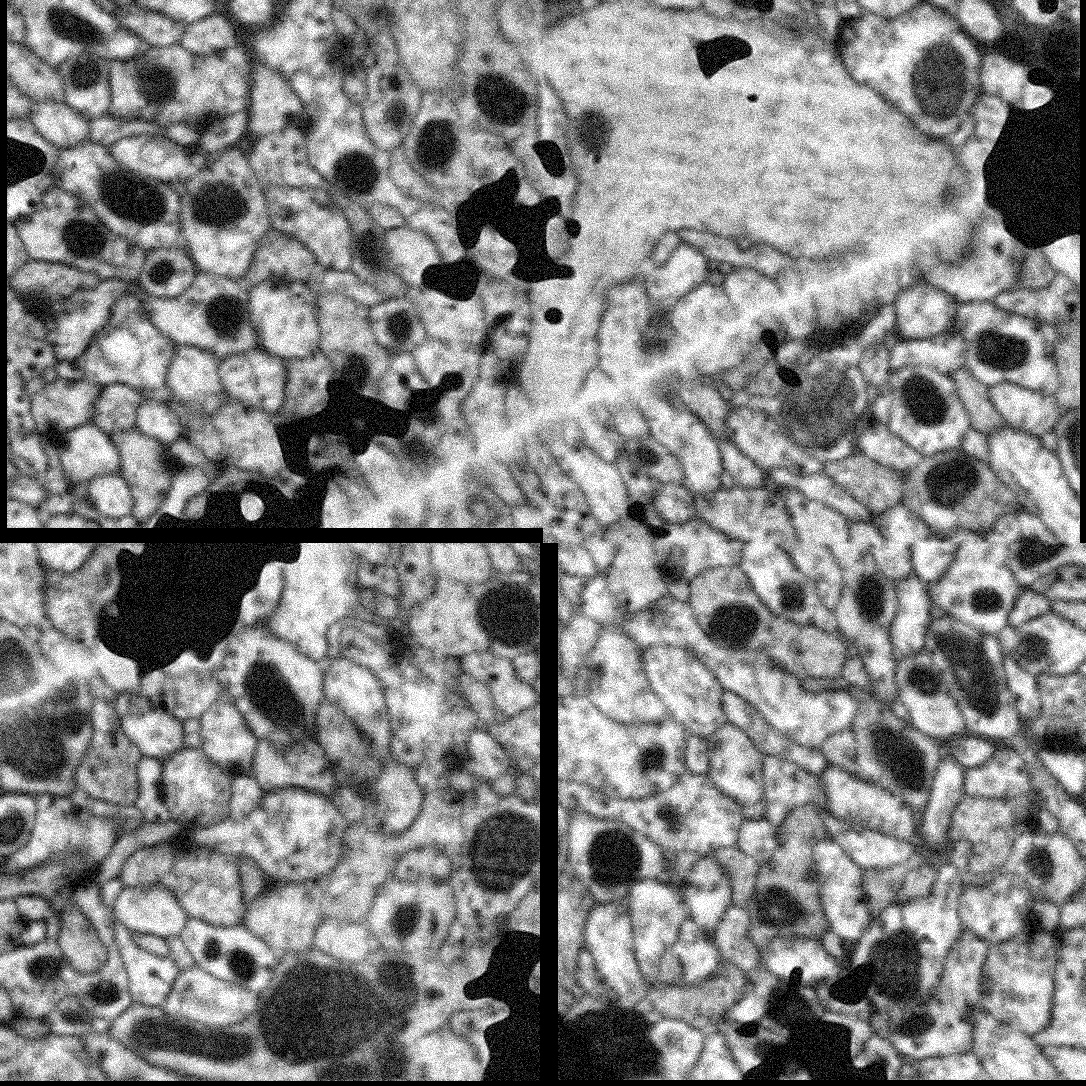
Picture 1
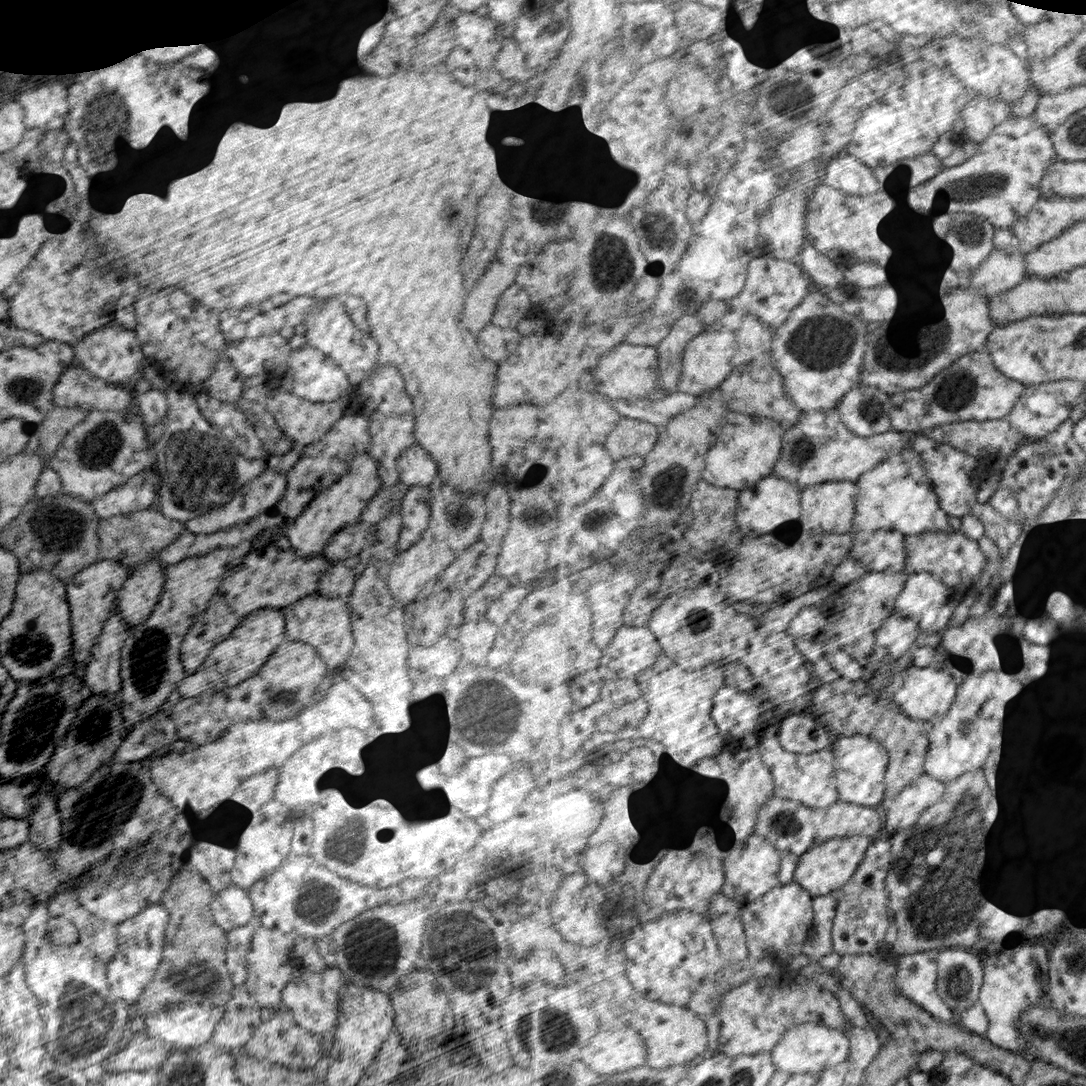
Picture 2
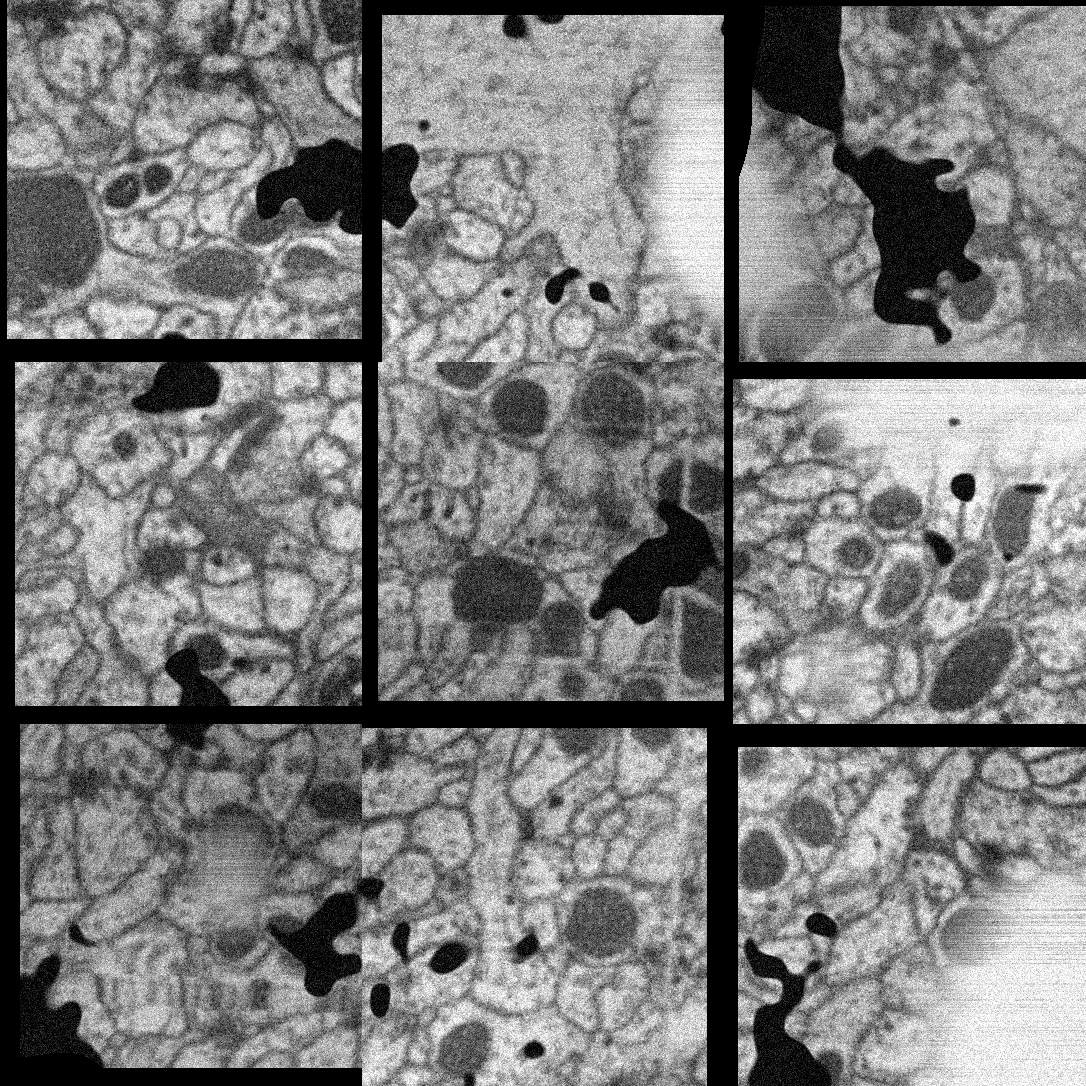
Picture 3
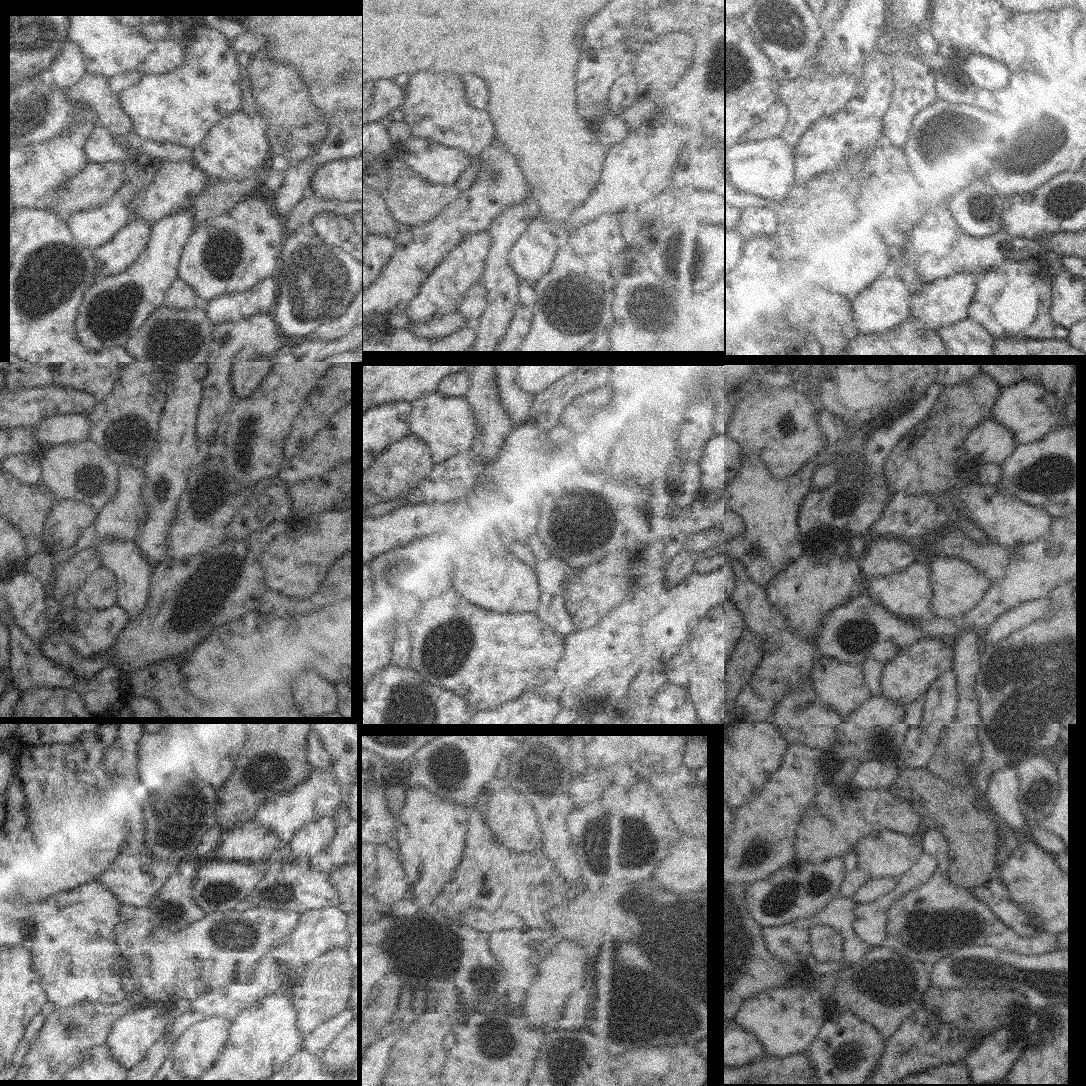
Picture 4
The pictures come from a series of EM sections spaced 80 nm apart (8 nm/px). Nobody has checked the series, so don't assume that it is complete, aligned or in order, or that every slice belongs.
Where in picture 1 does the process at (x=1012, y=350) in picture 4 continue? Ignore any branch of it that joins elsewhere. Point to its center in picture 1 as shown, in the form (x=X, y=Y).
(x=66, y=404)

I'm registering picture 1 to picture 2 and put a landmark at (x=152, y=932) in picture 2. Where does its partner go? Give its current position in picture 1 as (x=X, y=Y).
(x=835, y=869)

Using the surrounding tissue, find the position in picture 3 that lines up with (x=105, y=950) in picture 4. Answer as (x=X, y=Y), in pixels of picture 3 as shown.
(x=169, y=979)

